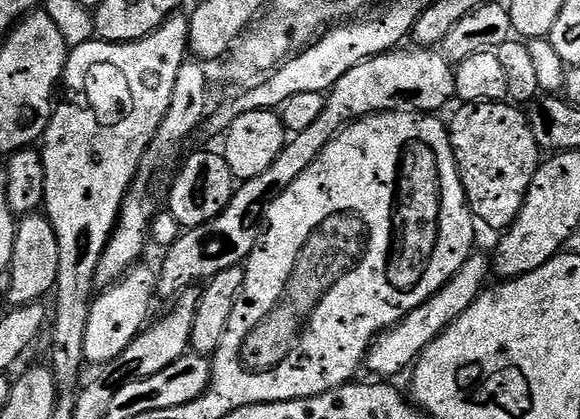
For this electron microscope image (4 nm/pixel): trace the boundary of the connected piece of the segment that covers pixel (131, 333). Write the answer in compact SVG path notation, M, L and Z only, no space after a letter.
M134 266L116 281L112 286L106 287L105 292L96 297L89 306L87 318L87 334L83 334L83 350L86 361L92 364L112 365L121 355L133 345L133 341L141 335L146 327L145 319L149 316L149 307L155 301L157 291L156 271L149 268Z

